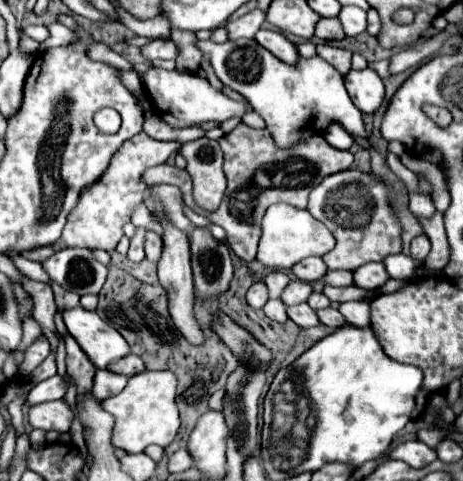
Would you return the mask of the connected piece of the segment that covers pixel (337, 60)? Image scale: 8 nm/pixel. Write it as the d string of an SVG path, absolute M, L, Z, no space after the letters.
M318 45L318 55L322 59L326 59L334 69L338 69L342 75L346 75L350 71L350 57L352 51L348 49L338 49L338 47L330 47L330 45Z

